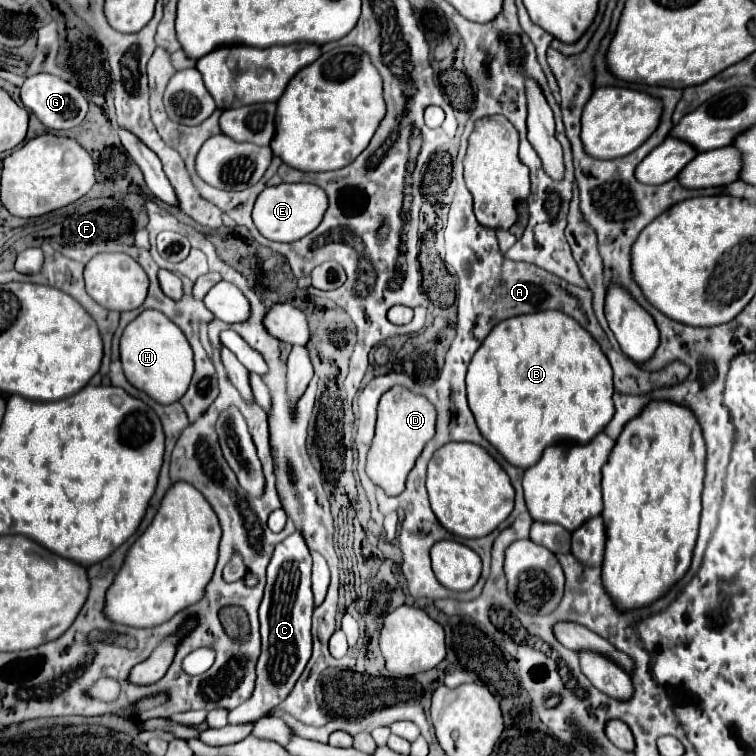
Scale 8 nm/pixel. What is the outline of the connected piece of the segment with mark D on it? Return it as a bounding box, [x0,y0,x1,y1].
[366,386,436,496]

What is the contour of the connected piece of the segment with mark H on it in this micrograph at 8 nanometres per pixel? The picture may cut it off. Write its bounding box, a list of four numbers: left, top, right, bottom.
[120,310,194,404]

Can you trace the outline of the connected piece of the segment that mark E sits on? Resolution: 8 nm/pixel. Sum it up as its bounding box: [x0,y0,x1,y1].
[252,182,328,242]

